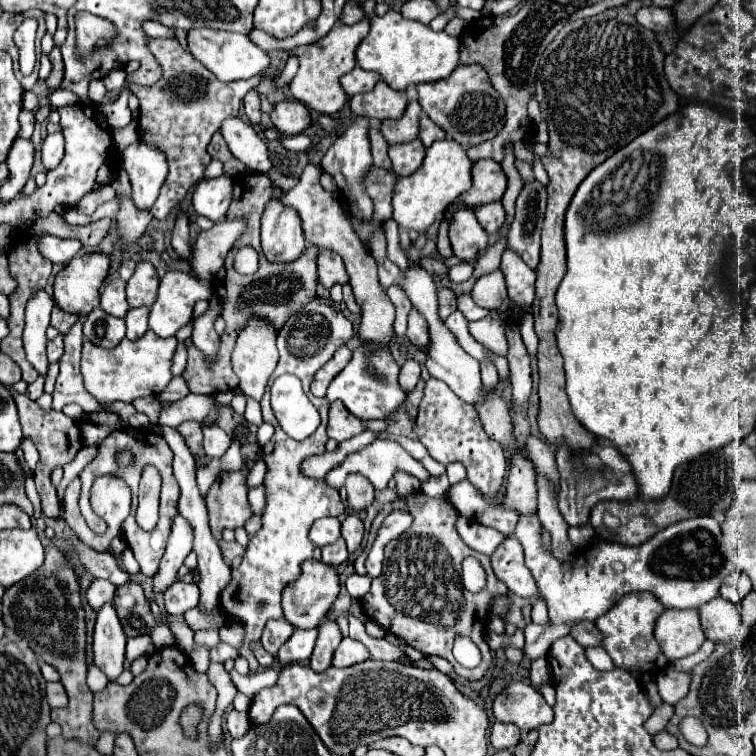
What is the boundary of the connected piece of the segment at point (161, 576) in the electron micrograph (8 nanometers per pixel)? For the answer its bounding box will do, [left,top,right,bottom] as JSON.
[154,513,194,591]

